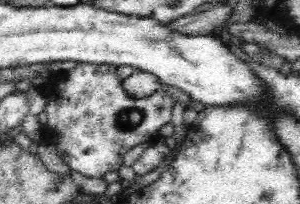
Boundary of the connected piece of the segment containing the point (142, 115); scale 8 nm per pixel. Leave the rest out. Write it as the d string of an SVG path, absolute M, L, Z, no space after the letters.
M79 63L79 65L70 71L61 71L57 73L53 73L51 75L52 81L48 81L44 89L42 90L43 96L47 98L47 105L45 105L46 113L48 115L48 122L44 125L44 140L49 142L57 148L57 152L63 161L69 165L69 167L77 173L84 175L85 177L91 177L95 179L102 179L105 173L109 173L109 171L115 171L122 164L122 157L129 151L132 147L135 146L145 146L147 143L152 143L161 138L159 134L159 129L163 127L163 125L167 125L169 121L171 121L171 111L173 111L173 106L175 105L175 101L171 96L165 92L161 87L153 93L149 98L142 99L129 99L127 95L124 94L124 89L122 88L122 82L115 75L116 66L108 66L108 65L99 65L99 64L89 64L89 63Z

